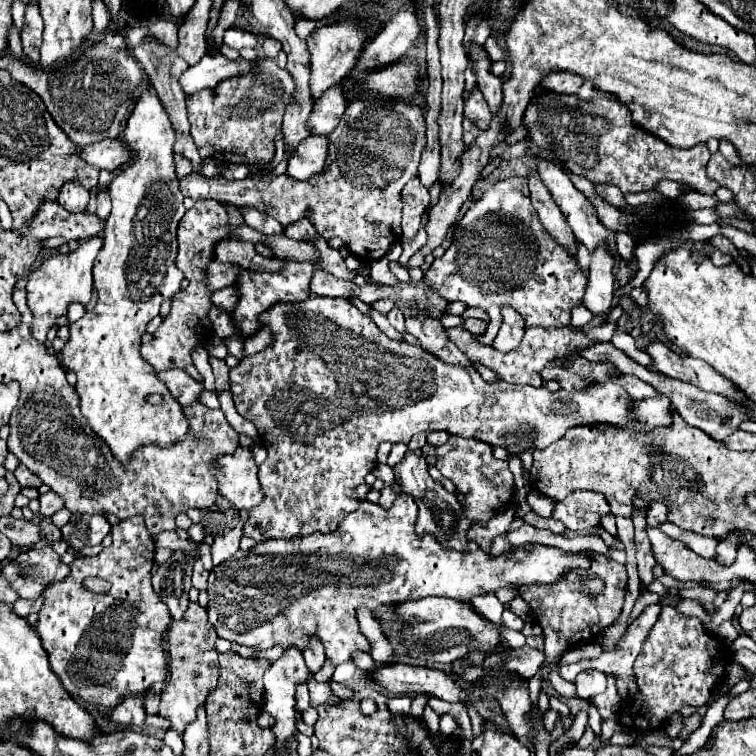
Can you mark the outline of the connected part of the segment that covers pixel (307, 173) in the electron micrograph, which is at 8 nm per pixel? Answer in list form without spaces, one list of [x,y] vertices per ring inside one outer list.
[[[308,136],[296,146],[296,152],[288,160],[286,174],[294,180],[308,180],[324,170],[328,156],[328,138]]]

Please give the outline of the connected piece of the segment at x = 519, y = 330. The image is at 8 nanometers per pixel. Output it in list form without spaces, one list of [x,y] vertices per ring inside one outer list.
[[[510,306],[502,308],[502,318],[504,318],[504,322],[502,322],[492,346],[498,352],[510,352],[520,346],[520,340],[524,336],[524,318],[516,310],[510,310]]]

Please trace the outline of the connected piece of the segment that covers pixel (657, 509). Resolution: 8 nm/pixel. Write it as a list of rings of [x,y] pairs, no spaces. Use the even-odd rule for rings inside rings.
[[[650,502],[650,516],[648,516],[648,526],[662,526],[666,522],[668,510],[666,506],[662,506],[662,502]]]

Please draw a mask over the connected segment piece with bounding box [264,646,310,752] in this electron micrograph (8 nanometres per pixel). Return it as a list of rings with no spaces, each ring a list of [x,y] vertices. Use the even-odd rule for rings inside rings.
[[[290,646],[290,650],[286,650],[282,654],[282,658],[278,658],[266,672],[264,672],[264,692],[266,692],[266,704],[264,704],[264,710],[268,714],[274,716],[276,724],[272,728],[274,736],[276,736],[276,744],[278,744],[278,750],[280,752],[284,748],[284,740],[292,734],[296,734],[296,726],[294,726],[294,706],[296,706],[296,686],[300,682],[306,682],[310,670],[306,670],[306,664],[302,662],[302,652],[296,648],[296,646]]]

